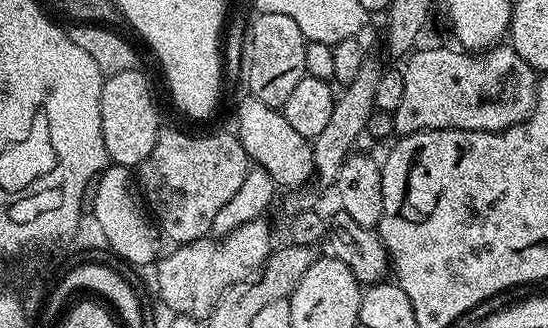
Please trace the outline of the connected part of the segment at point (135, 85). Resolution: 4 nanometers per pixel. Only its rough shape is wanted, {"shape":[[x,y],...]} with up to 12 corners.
{"shape":[[141,68],[109,74],[100,91],[107,158],[137,167],[160,122]]}

